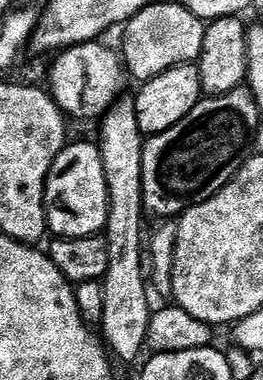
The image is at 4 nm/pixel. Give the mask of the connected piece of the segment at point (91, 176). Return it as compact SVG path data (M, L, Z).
M65 143L44 184L44 223L47 231L56 238L99 236L108 225L108 212L107 180L99 147L95 143Z

